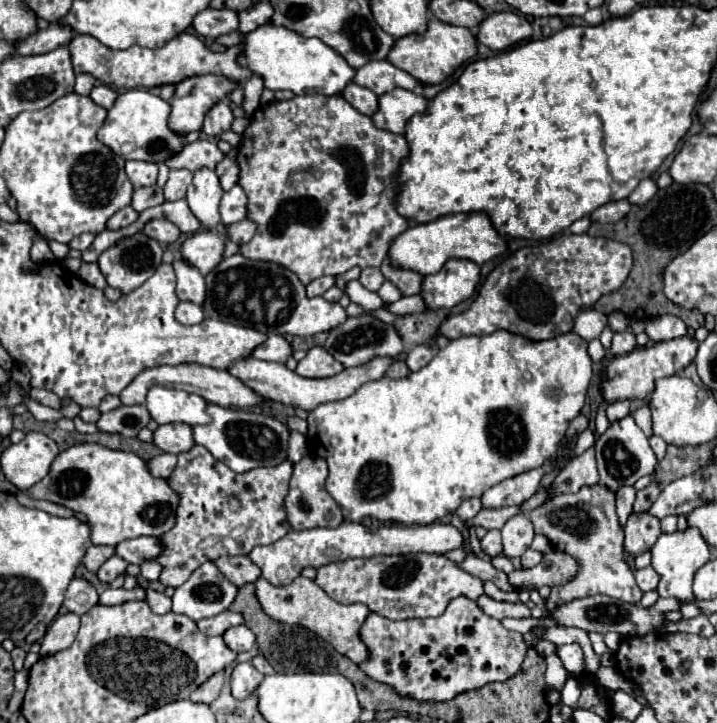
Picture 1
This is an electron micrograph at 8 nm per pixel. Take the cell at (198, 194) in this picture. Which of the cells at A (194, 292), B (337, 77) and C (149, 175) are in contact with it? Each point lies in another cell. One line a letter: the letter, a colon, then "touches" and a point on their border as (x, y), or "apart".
A: apart
B: apart
C: apart

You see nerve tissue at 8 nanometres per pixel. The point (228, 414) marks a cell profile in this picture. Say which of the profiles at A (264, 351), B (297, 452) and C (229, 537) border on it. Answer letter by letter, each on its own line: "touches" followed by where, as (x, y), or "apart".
A: apart
B: touches (287, 444)
C: touches (230, 467)

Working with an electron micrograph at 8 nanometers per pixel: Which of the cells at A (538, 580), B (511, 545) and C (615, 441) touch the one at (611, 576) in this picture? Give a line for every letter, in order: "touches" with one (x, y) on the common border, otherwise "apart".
A: touches (574, 559)
B: touches (531, 523)
C: touches (607, 488)

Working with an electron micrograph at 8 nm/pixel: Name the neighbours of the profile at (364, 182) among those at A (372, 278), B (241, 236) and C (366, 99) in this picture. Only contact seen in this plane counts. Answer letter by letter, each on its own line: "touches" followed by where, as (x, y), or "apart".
A: touches (370, 266)
B: touches (255, 231)
C: touches (354, 107)

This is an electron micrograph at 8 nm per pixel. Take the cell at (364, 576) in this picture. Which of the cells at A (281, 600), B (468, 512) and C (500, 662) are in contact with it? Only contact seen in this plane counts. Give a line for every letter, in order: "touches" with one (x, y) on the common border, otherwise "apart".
A: touches (339, 601)
B: apart
C: touches (426, 616)

